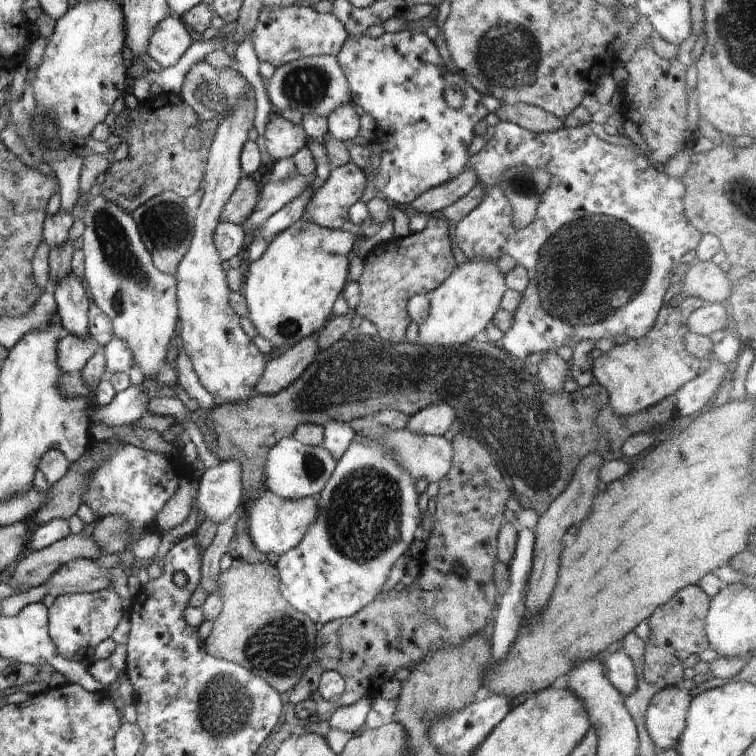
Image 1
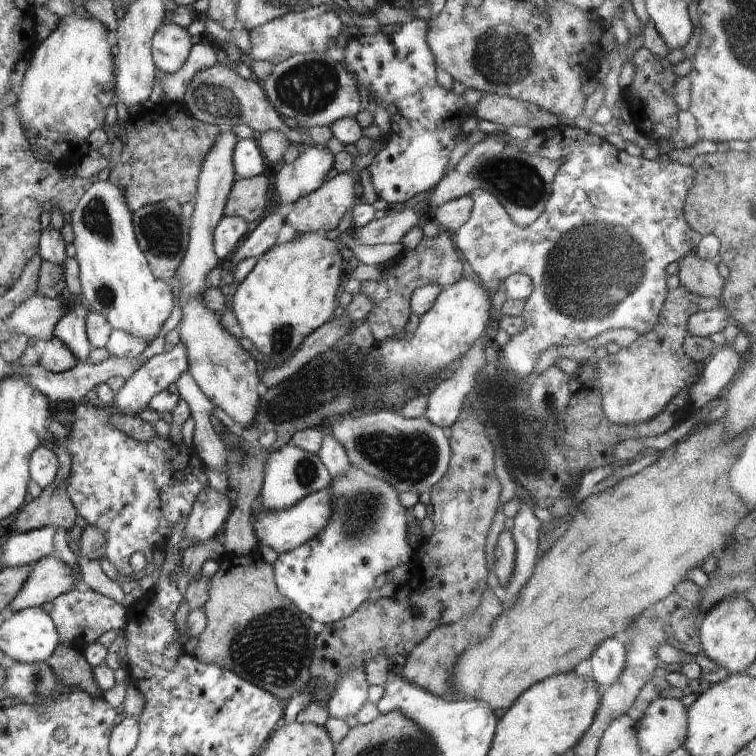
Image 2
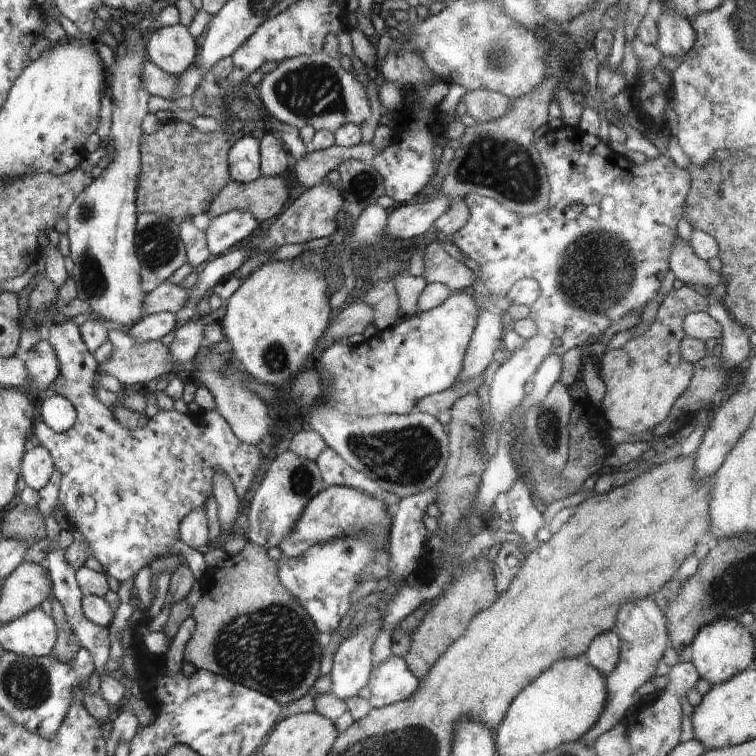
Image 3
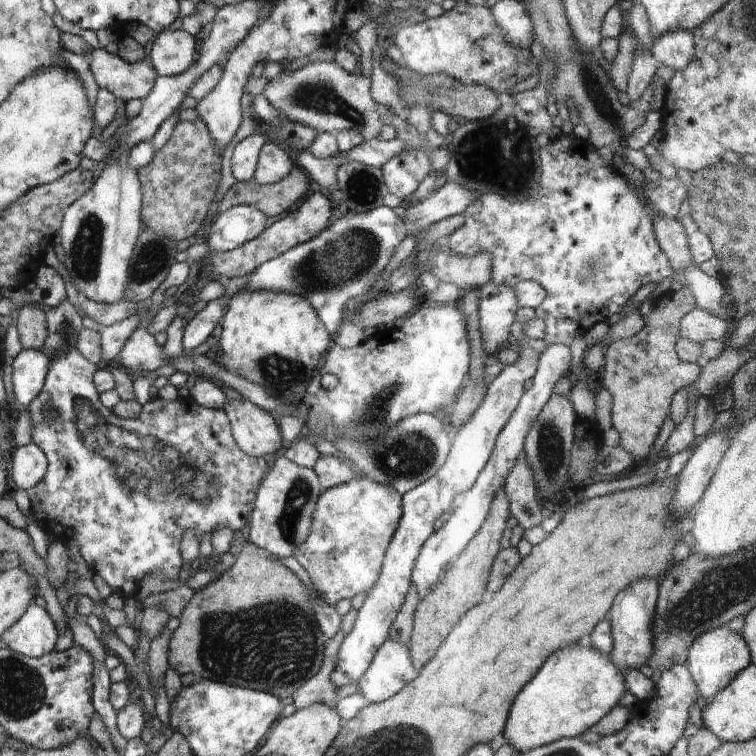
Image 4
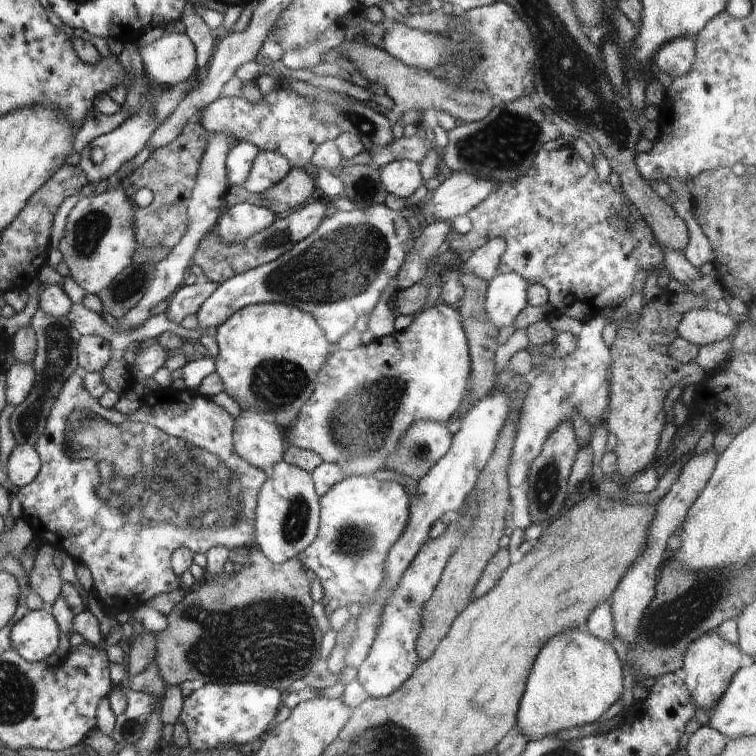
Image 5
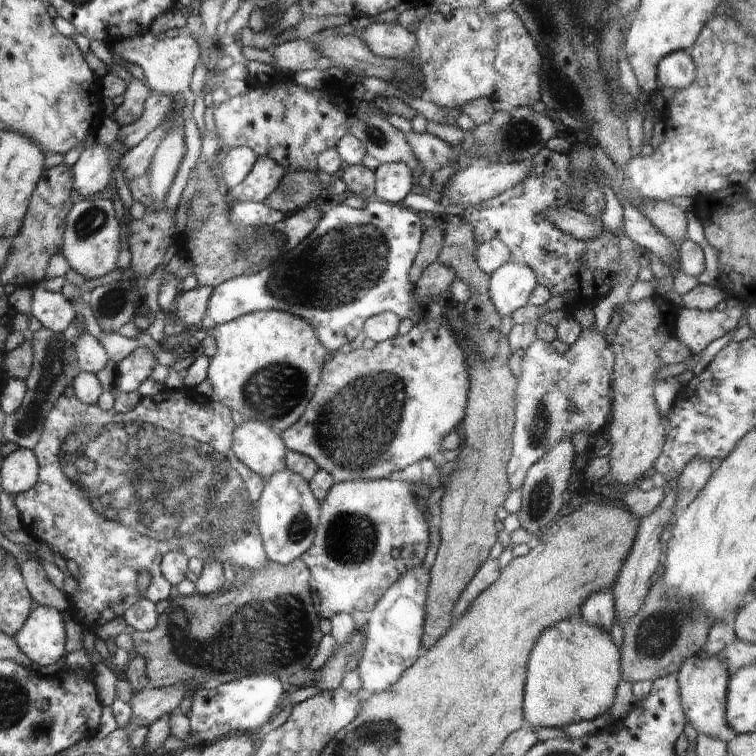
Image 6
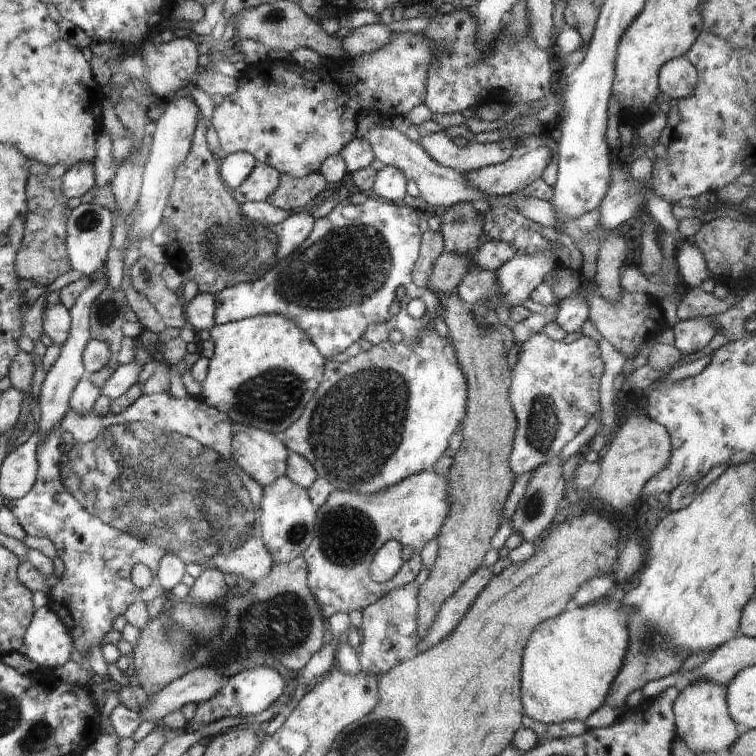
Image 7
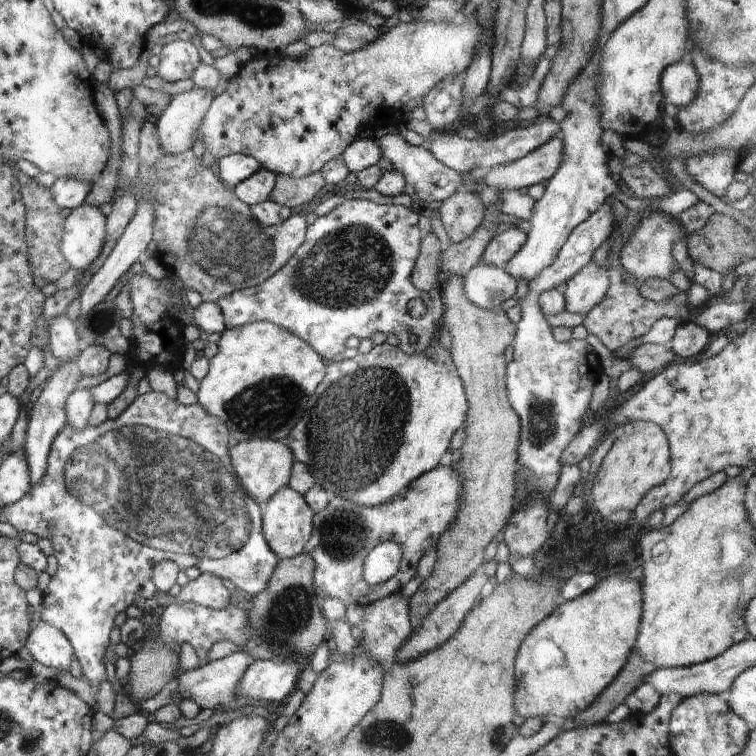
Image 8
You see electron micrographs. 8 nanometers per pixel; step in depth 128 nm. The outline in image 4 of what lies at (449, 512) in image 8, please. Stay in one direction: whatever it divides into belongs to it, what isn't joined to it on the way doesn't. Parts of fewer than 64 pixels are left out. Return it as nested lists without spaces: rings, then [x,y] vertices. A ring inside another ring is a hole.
[[[366,477],[354,478],[348,482],[345,482],[344,484],[323,491],[323,493],[318,497],[317,503],[314,507],[310,532],[308,533],[306,540],[303,540],[302,544],[299,544],[294,549],[293,556],[302,566],[304,566],[304,570],[308,572],[308,576],[310,576],[316,590],[323,594],[326,602],[335,606],[339,600],[351,599],[353,596],[356,596],[356,594],[360,594],[360,592],[368,592],[374,586],[374,584],[376,584],[379,574],[381,573],[380,566],[383,563],[383,556],[388,548],[390,539],[394,536],[394,531],[398,526],[398,521],[400,520],[401,516],[402,497],[394,490],[394,488],[388,484],[378,484],[377,482],[371,481]]]

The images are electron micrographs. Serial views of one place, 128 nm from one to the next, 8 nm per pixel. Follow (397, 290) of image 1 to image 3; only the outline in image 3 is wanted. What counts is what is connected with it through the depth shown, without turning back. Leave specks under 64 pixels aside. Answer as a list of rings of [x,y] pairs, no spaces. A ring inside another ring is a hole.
[[[440,243],[428,244],[423,257],[425,271],[423,278],[427,283],[445,284],[452,293],[471,290],[476,276],[466,264],[454,259]]]

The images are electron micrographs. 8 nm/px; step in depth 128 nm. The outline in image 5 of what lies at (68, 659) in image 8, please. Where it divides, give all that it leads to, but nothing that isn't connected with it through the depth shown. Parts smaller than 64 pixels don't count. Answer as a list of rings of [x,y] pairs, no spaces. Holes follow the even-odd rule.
[[[50,607],[28,611],[9,632],[11,647],[31,663],[46,660],[55,653],[60,630]]]

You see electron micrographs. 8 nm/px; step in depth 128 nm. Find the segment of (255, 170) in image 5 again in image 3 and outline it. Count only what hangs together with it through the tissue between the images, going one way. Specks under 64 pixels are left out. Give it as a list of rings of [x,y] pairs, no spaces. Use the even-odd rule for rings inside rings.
[[[267,131],[259,143],[261,174],[273,177],[288,170],[288,151],[281,139],[272,131]]]

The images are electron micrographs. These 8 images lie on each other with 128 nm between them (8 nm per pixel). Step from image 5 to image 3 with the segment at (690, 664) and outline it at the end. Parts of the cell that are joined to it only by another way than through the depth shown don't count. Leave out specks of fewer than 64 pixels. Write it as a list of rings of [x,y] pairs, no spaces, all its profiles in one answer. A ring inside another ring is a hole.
[[[722,617],[702,627],[691,642],[692,663],[700,677],[705,678],[714,686],[723,683],[731,676],[744,669],[754,667],[755,644],[752,633],[738,618]]]

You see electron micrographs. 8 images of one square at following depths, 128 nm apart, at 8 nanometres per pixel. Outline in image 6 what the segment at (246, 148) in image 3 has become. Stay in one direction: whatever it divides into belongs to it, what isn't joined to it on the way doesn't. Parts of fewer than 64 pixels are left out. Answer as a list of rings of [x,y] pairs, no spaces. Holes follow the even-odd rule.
[[[239,146],[220,153],[217,162],[217,175],[222,177],[231,189],[240,184],[256,162],[257,154],[247,146]]]

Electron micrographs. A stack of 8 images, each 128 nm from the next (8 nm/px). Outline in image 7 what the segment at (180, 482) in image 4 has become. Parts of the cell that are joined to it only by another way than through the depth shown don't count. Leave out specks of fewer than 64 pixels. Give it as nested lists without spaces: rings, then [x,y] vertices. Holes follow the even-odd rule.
[[[161,392],[149,395],[141,394],[140,398],[130,405],[130,408],[120,414],[110,412],[100,416],[93,412],[77,413],[69,409],[62,420],[55,427],[52,427],[43,436],[43,439],[39,440],[37,460],[40,462],[40,471],[38,471],[36,486],[21,499],[4,500],[4,505],[15,514],[16,520],[23,526],[28,535],[48,538],[50,542],[53,542],[57,556],[64,562],[65,570],[62,578],[59,578],[58,584],[50,588],[50,592],[48,592],[50,594],[48,606],[52,612],[56,613],[62,624],[65,624],[73,640],[74,648],[78,652],[82,652],[85,660],[89,655],[89,648],[101,644],[102,638],[113,630],[114,619],[123,615],[131,604],[138,601],[146,603],[148,600],[154,600],[157,596],[164,597],[165,590],[156,580],[156,571],[164,555],[172,553],[178,555],[186,564],[194,561],[201,564],[203,568],[217,568],[224,574],[234,573],[237,577],[250,580],[253,584],[256,584],[270,572],[274,560],[263,543],[261,527],[259,526],[259,508],[263,497],[263,488],[242,470],[242,467],[235,462],[232,456],[231,444],[235,430],[236,428],[227,414],[206,404],[206,401],[201,397],[188,394],[185,398],[178,398],[169,393]],[[138,563],[147,566],[155,578],[148,588],[136,588],[131,581],[131,570]]]

